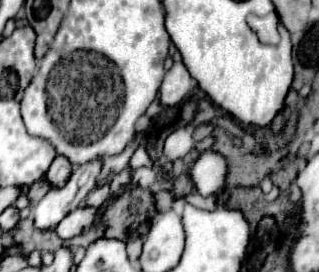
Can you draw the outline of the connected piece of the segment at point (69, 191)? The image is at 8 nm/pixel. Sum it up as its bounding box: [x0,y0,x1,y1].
[33,159,103,229]

